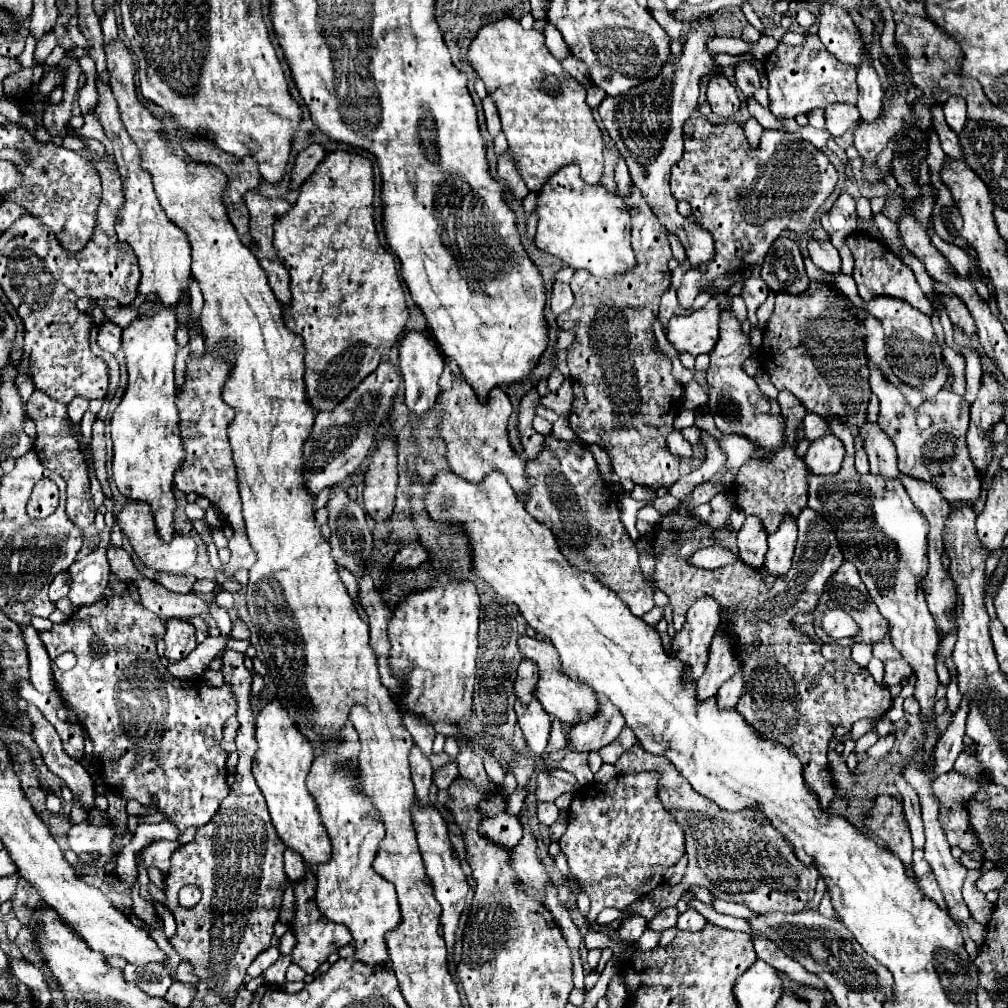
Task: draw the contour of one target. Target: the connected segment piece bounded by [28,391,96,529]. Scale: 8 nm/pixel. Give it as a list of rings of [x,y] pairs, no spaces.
[[[32,393],[30,401],[28,401],[28,413],[36,423],[38,429],[38,437],[34,441],[34,449],[40,455],[40,461],[46,469],[56,471],[58,475],[62,475],[68,483],[68,505],[66,505],[66,513],[70,517],[70,521],[80,527],[86,529],[88,525],[94,523],[94,515],[96,515],[96,507],[92,505],[92,495],[90,495],[90,479],[88,479],[88,471],[86,471],[86,461],[80,453],[80,445],[76,441],[74,433],[68,435],[60,435],[60,419],[56,417],[56,413],[66,413],[66,405],[60,401],[52,401],[48,397],[44,397],[44,393]]]

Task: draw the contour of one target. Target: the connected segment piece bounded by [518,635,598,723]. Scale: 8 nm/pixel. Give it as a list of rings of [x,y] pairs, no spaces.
[[[520,635],[518,647],[520,647],[522,659],[534,661],[538,665],[538,681],[534,685],[534,697],[542,703],[542,707],[548,715],[554,715],[560,721],[576,721],[578,723],[578,721],[586,721],[588,717],[592,717],[592,713],[596,713],[596,705],[598,705],[596,693],[592,691],[592,687],[572,679],[564,671],[560,659],[558,659],[558,653],[548,639],[536,639],[536,637],[528,637],[528,635]]]

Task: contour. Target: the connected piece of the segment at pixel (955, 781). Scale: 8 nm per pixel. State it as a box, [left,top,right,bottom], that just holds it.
[932,771,988,851]

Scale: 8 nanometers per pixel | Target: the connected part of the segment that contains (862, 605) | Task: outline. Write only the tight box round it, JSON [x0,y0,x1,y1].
[812,563,888,645]

